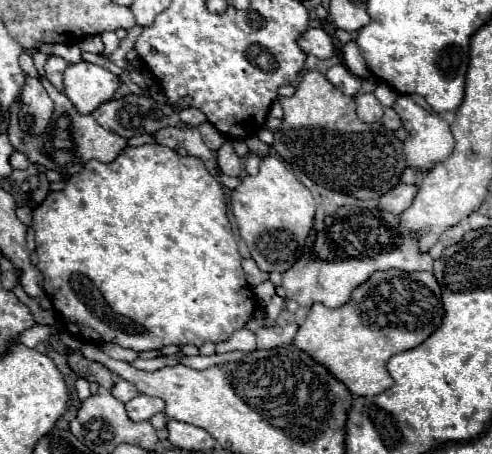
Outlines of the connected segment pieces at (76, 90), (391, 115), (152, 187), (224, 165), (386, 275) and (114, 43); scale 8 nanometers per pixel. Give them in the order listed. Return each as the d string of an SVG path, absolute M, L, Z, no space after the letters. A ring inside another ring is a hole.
M90 62L70 64L64 72L64 94L80 114L92 114L118 90L120 80L102 66Z
M386 108L384 110L384 118L382 118L382 124L388 128L388 130L398 130L402 126L398 114L392 110L392 108Z
M144 144L138 148L126 148L118 158L110 164L102 164L98 160L90 160L80 174L70 176L64 190L50 192L44 202L34 210L32 228L36 234L36 254L38 254L38 270L42 274L42 288L50 296L54 308L60 312L66 330L82 342L114 342L122 348L130 348L136 352L164 348L168 344L192 344L202 346L204 342L224 342L236 330L244 328L250 316L256 310L254 294L246 282L242 270L242 256L238 254L236 238L232 234L226 210L226 198L216 176L204 166L202 160L194 156L182 158L176 150L170 150L160 144Z
M226 140L220 148L218 148L218 164L222 168L222 172L226 176L240 176L242 174L242 160L238 158L238 154L232 148L232 142Z
M380 270L374 272L362 286L352 292L352 300L340 308L326 308L322 304L314 304L306 322L300 326L300 332L294 338L294 344L306 350L312 358L322 362L338 380L342 380L348 390L356 396L376 396L390 388L394 380L386 370L386 362L390 356L412 350L420 346L438 326L442 324L444 308L442 308L442 288L432 272L402 272L402 270Z
M102 32L100 36L102 36L102 42L104 42L104 52L102 52L102 56L108 56L110 52L114 52L114 50L118 48L120 40L118 40L116 32Z

